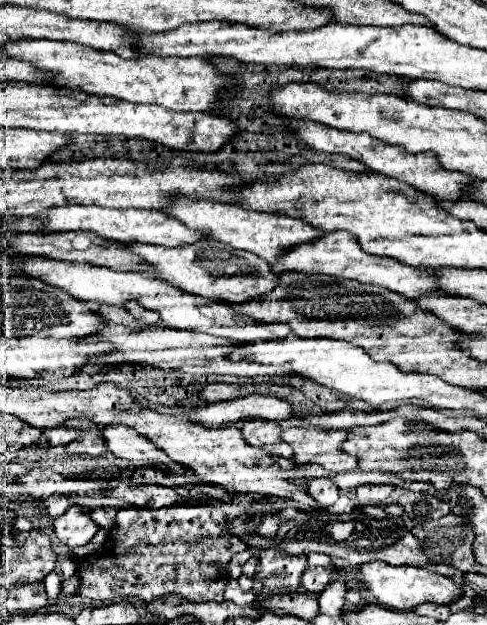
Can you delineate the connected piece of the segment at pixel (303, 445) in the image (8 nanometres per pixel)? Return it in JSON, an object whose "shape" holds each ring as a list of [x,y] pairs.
{"shape":[[[285,429],[281,433],[285,443],[293,449],[295,463],[317,463],[327,471],[351,471],[357,467],[357,459],[339,451],[339,445],[347,439],[345,431],[327,429]]]}

